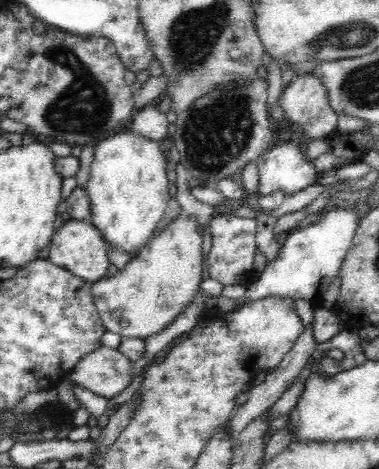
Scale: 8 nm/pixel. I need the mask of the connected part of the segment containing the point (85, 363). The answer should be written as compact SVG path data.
M99 346L79 359L68 379L110 400L131 383L133 362L117 348Z

